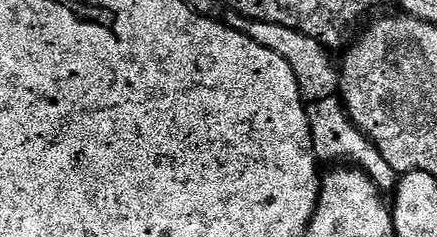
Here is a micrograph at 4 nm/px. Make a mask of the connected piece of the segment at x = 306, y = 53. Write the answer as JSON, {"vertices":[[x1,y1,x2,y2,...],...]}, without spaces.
{"vertices":[[241,17,235,18,232,25,238,31,243,31,248,37,252,37,252,41,280,53,280,57,284,57,284,61,288,61,288,65,292,65,307,100,326,98,314,104,311,102,307,106,314,155,317,156,319,162,345,163,356,166,364,170,377,184,379,190,393,190,396,185,396,172,387,165,373,143,355,126,341,100,335,97,340,91,340,71,335,60,333,63,329,59,330,55,324,50,323,45,296,29,285,28,284,25,266,24,264,21,252,21]]}

